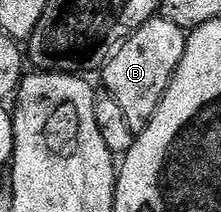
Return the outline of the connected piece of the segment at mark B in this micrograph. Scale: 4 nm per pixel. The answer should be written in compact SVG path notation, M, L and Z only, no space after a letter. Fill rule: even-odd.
M153 18L147 20L134 35L128 37L104 65L103 87L118 102L118 106L122 106L126 122L130 122L137 134L150 122L150 118L156 115L166 90L180 71L180 63L187 50L188 36L185 29L169 20Z

